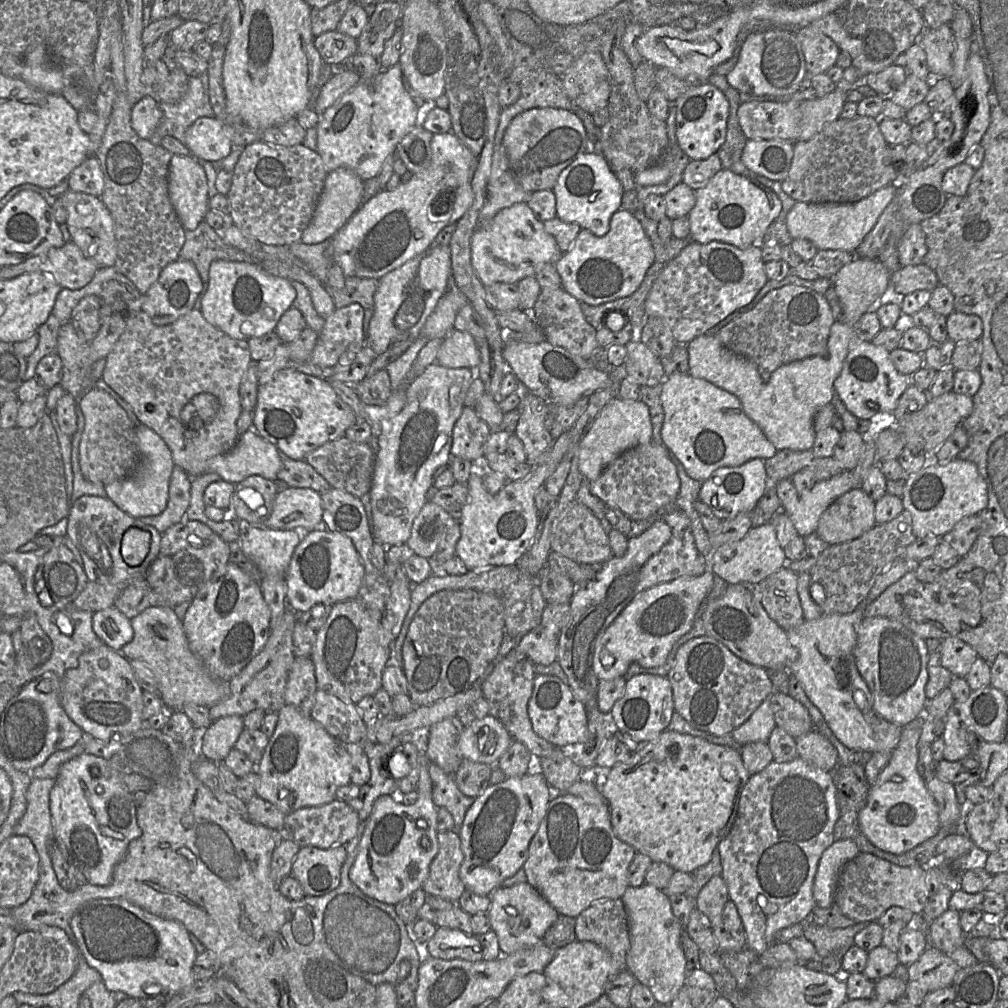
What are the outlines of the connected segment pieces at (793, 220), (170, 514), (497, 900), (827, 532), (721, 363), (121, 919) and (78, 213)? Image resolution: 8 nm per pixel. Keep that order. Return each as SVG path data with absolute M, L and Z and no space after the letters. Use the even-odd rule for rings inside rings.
M890 183L853 203L806 203L796 201L787 214L787 228L793 239L810 240L818 250L844 250L854 253L895 195L896 185Z
M175 465L170 477L166 508L158 515L142 516L139 519L143 523L153 526L160 533L164 533L169 527L180 523L184 520L190 503L191 480L192 478L183 469Z
M525 882L495 889L490 897L487 915L491 929L497 935L501 955L510 955L542 942L546 931L556 921L559 913L534 887Z
M856 487L825 510L815 532L830 545L852 541L875 526L875 505L861 487Z
M841 319L835 320L829 333L826 356L813 356L784 364L771 372L765 383L755 363L724 347L716 335L703 334L686 345L688 373L737 396L745 414L760 427L777 451L810 450L816 436L814 416L820 408L831 403L834 381L841 373L850 350L853 331L854 328Z
M113 898L113 899L93 899L93 900L90 900L90 901L88 901L88 902L86 902L86 903L85 903L85 904L83 904L83 905L82 905L82 906L81 906L81 907L80 907L80 908L79 908L79 909L78 909L78 910L77 910L77 911L76 911L76 912L75 912L75 914L74 914L74 915L73 915L73 917L72 917L72 918L71 918L71 921L70 921L70 927L71 927L71 929L72 929L72 931L73 931L73 934L74 934L74 943L75 943L75 944L76 944L76 946L77 946L77 948L78 948L78 950L79 950L79 952L80 952L80 954L81 954L81 956L82 956L82 957L83 957L83 958L84 958L84 959L85 959L85 961L86 961L86 962L87 962L87 964L88 964L88 965L89 965L89 966L90 966L90 967L92 967L92 968L94 968L94 969L96 969L96 970L97 970L97 971L98 971L98 972L99 972L99 973L100 973L100 975L101 975L101 978L102 978L102 981L103 981L103 983L104 983L104 984L105 984L105 986L106 986L106 988L107 988L107 989L108 989L108 990L109 990L109 991L110 991L110 992L113 992L113 993L115 993L115 994L118 994L118 995L126 995L126 996L128 996L128 997L133 997L133 998L136 998L136 999L148 999L148 998L150 998L150 997L152 997L152 996L155 996L155 995L164 995L164 996L167 996L167 997L172 997L172 996L174 996L174 995L175 995L175 994L177 994L177 993L179 993L179 992L181 992L181 991L183 991L183 990L184 990L184 989L186 989L186 988L188 988L188 987L190 987L190 986L192 986L192 985L193 985L193 984L194 984L194 983L195 983L195 982L196 982L196 981L195 981L195 979L194 979L194 977L193 977L193 974L192 974L192 968L193 968L193 964L194 964L194 962L195 962L195 959L196 959L196 957L197 957L197 955L198 955L198 952L197 952L197 951L196 951L196 949L195 949L195 946L194 946L194 945L193 945L193 943L192 943L192 942L191 942L191 940L190 940L190 932L189 932L189 931L188 931L188 930L187 930L187 929L186 929L186 928L185 928L185 927L184 927L184 925L183 925L183 924L182 924L182 923L180 923L180 922L177 922L177 921L175 921L175 920L169 920L169 919L165 919L165 918L162 918L162 917L160 917L160 916L157 916L157 915L154 915L154 914L152 914L152 913L150 913L150 912L148 912L148 911L147 911L147 910L145 910L145 909L143 909L143 908L141 908L141 907L139 907L139 906L137 906L137 905L135 905L135 904L133 904L133 903L132 903L132 902L130 902L130 901L128 901L128 900L126 900L126 899L123 899L123 898ZM149 983L155 983L155 984L158 984L158 987L153 987L153 988L152 988L152 990L153 990L153 992L154 992L154 993L155 993L155 994L154 994L154 995L151 995L151 996L148 996L148 995L147 995L147 994L146 994L146 993L145 993L145 992L144 992L144 986L145 986L145 985L146 985L146 984L149 984Z
M69 189L58 198L67 211L66 224L71 240L80 248L83 256L94 260L99 268L114 266L117 257L114 221L101 198Z

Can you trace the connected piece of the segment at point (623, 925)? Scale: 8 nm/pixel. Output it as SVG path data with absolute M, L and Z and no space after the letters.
M621 898L594 901L575 918L575 934L576 940L591 941L607 950L613 961L618 963L618 971L627 970L626 959L630 949L629 924Z

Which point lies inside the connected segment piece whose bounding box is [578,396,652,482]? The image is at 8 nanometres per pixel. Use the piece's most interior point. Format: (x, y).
(622, 424)

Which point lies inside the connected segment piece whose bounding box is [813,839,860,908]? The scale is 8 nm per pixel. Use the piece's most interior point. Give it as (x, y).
(833, 859)

